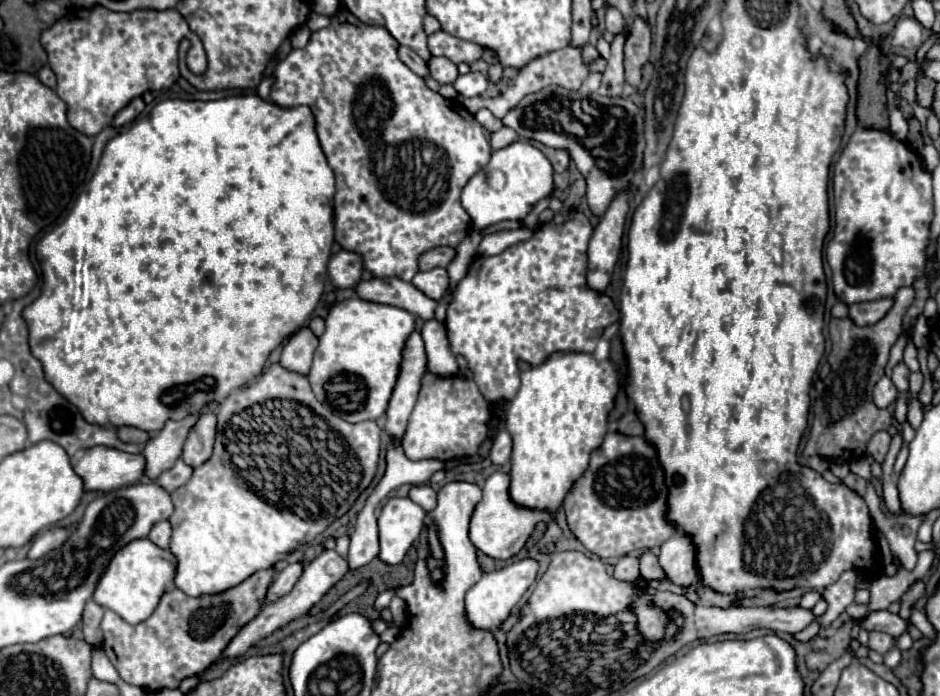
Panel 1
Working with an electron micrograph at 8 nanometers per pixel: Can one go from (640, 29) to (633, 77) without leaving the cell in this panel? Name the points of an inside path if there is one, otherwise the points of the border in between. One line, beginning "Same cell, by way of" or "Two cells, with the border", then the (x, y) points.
Same cell, by way of (640, 53)

